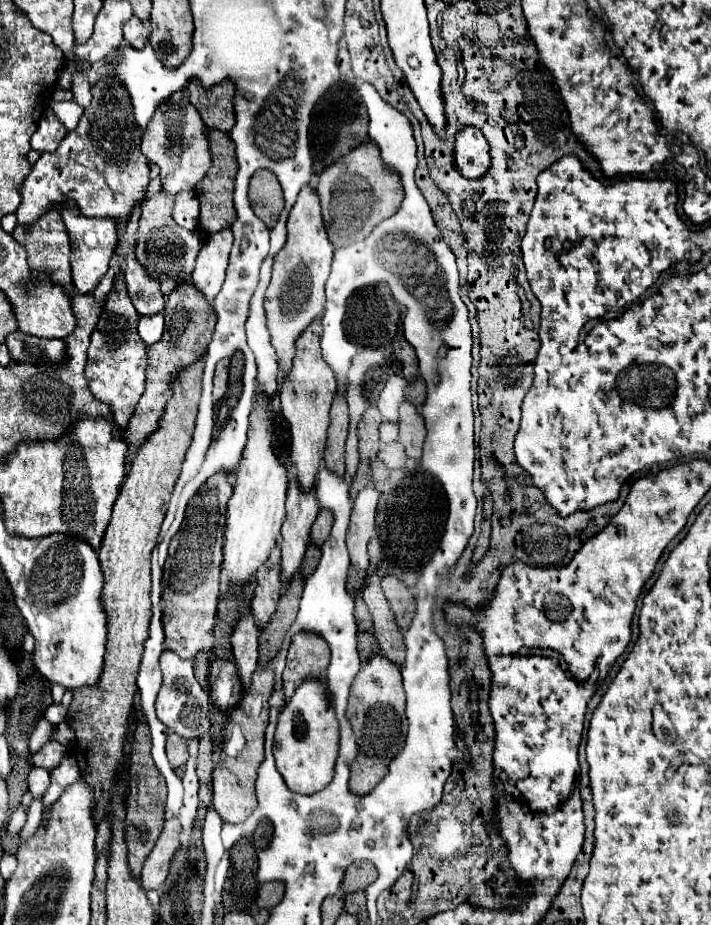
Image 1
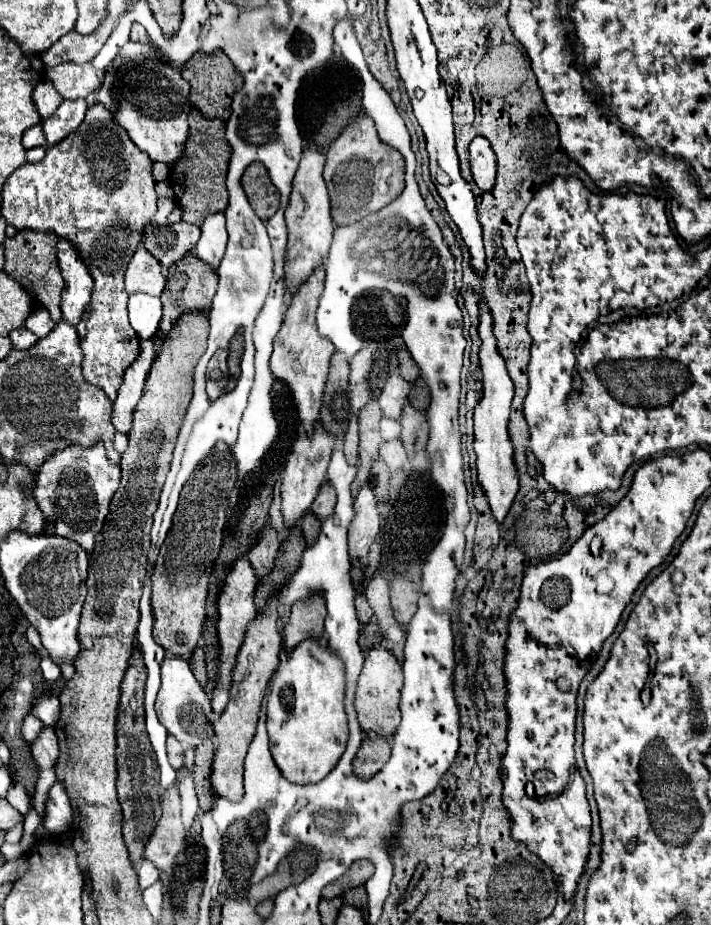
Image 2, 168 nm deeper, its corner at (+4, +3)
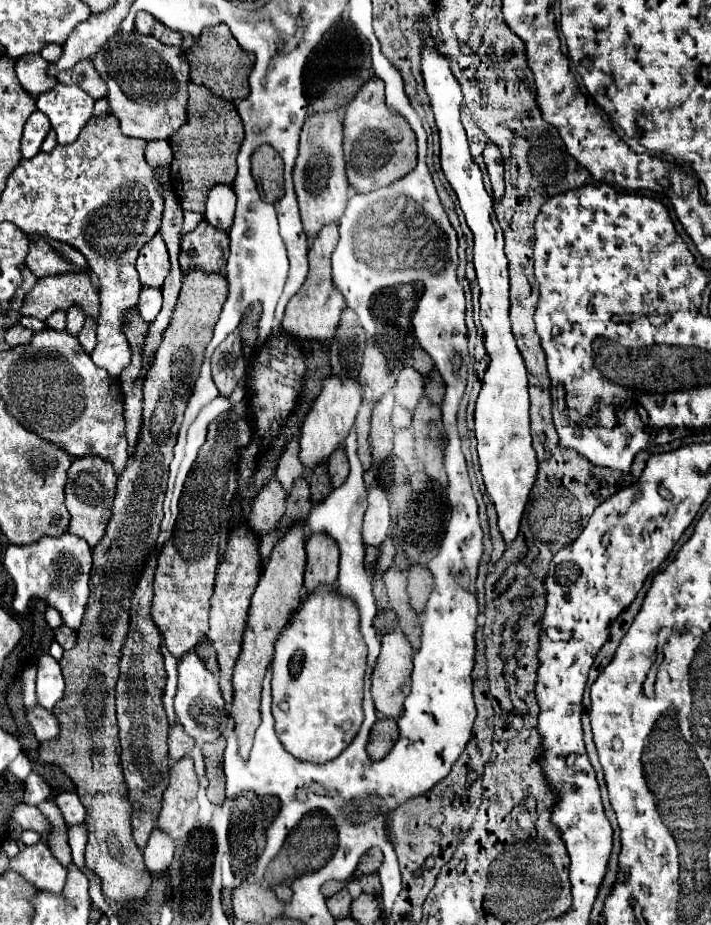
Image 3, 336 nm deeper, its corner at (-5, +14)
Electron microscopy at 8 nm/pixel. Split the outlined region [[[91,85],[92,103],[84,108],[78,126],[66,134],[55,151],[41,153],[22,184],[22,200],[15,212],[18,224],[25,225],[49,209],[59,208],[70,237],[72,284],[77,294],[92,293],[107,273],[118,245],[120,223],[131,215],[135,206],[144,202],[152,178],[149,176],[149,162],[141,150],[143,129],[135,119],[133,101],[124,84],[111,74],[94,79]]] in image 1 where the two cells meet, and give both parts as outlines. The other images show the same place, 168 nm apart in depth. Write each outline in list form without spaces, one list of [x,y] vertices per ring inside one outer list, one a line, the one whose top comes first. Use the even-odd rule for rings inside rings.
[[[114,74],[96,78],[91,85],[92,103],[84,108],[78,126],[66,134],[55,151],[41,153],[26,182],[22,184],[22,200],[15,212],[18,224],[31,223],[49,209],[61,208],[64,200],[76,203],[79,212],[85,217],[109,217],[122,223],[135,206],[144,202],[152,177],[149,176],[149,162],[141,150],[143,129],[135,119],[130,94]]]
[[[64,200],[59,211],[68,230],[72,248],[70,255],[72,284],[77,294],[92,293],[108,271],[108,264],[118,245],[121,225],[109,217],[85,217],[72,200]]]

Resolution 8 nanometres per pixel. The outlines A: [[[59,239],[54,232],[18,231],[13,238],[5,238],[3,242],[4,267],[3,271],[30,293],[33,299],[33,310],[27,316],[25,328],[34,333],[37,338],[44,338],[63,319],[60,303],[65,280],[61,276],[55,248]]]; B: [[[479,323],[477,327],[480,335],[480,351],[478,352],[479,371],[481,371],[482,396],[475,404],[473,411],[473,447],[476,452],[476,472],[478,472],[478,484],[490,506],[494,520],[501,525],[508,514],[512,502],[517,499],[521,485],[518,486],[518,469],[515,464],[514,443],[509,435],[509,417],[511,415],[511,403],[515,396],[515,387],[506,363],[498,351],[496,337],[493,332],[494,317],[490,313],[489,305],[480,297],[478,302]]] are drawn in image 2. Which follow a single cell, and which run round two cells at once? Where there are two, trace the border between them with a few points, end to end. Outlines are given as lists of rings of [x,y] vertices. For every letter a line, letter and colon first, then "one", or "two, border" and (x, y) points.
A: two, border (36, 304), (44, 306), (54, 325)
B: one

